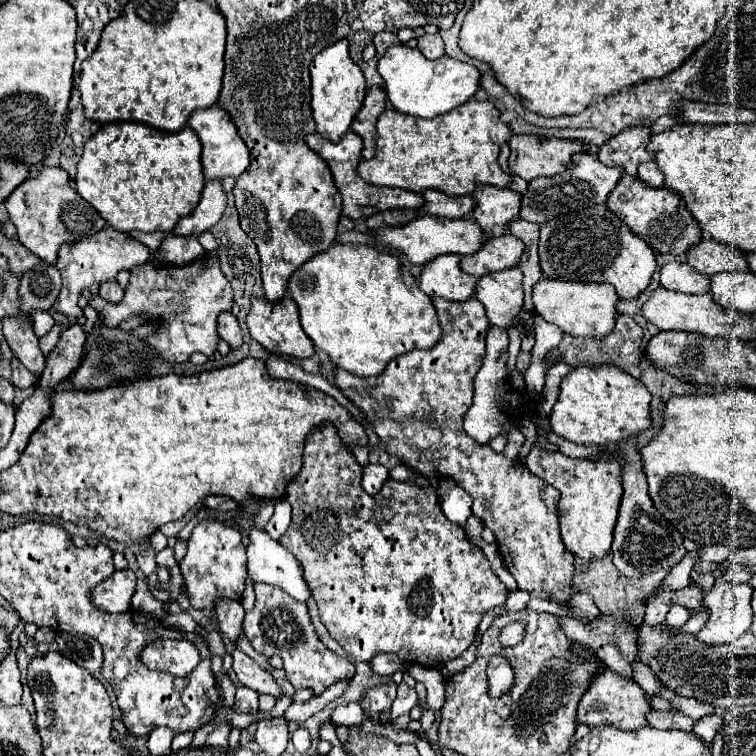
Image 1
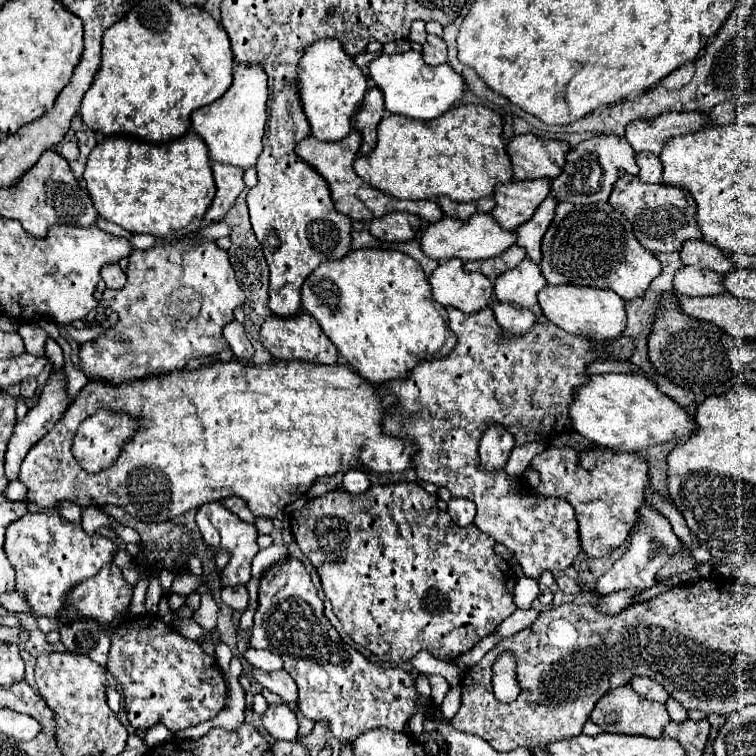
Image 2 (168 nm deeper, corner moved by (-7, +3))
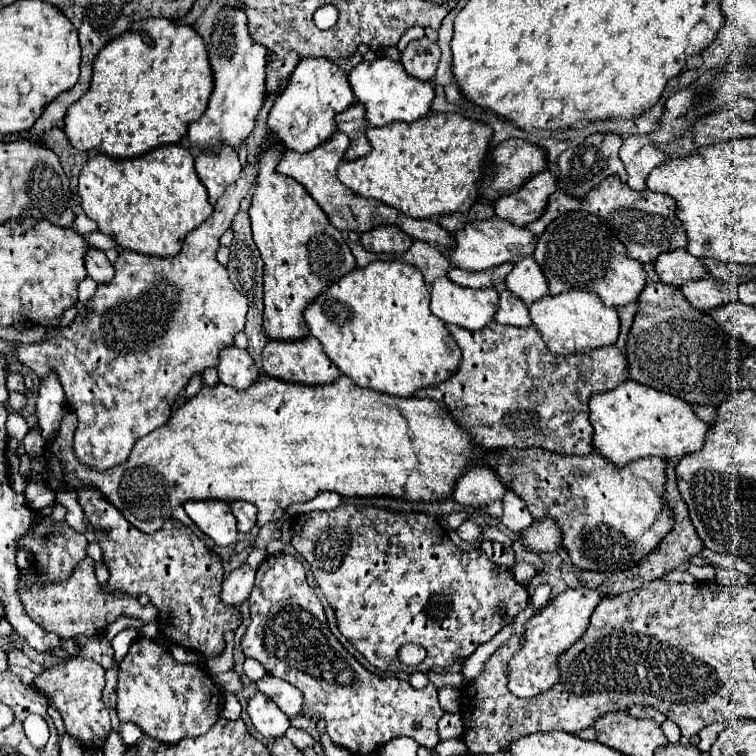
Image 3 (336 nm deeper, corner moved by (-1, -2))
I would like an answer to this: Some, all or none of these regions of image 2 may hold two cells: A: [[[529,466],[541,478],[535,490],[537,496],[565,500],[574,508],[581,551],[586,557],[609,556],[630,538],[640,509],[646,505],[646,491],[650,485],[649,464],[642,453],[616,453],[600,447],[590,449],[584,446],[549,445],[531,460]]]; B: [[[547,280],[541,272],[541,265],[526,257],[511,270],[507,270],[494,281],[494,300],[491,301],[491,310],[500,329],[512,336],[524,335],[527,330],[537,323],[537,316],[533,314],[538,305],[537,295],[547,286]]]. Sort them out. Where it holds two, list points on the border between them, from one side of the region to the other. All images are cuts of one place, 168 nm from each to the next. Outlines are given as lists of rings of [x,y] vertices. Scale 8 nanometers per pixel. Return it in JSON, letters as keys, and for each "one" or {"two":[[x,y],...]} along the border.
{"A":"one","B":{"two":[[494,299],[496,298],[501,302],[514,302],[518,306],[527,307],[532,310]]}}

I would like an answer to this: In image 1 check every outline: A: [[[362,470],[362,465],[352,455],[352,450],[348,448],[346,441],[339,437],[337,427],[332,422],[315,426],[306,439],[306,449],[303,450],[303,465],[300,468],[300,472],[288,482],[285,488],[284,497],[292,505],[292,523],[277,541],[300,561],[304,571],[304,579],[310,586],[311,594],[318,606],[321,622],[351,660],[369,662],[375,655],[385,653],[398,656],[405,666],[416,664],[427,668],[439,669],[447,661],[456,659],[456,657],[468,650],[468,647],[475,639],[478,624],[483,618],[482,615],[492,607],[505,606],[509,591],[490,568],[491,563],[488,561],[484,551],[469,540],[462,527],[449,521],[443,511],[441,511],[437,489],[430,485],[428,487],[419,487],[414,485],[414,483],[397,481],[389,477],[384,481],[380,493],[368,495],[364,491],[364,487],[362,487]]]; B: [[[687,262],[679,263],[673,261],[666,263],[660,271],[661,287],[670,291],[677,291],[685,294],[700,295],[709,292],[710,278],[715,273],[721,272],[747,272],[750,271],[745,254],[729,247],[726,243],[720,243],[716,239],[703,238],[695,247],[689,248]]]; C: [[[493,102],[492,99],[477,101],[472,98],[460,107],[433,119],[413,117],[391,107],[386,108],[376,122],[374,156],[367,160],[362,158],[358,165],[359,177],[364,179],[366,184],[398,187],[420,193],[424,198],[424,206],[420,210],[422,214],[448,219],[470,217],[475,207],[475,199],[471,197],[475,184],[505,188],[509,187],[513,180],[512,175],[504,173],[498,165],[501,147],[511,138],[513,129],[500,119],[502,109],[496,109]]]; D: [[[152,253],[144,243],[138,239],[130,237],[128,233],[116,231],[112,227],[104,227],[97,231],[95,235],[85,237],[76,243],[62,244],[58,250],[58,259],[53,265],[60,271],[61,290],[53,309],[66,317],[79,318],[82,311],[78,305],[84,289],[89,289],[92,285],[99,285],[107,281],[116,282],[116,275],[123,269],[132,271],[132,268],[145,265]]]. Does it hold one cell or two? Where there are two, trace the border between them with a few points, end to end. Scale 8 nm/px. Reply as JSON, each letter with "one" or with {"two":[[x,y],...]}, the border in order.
{"A":"one","B":{"two":[[687,261],[691,266],[709,276]]},"C":{"two":[[421,194],[428,188],[436,188],[452,196],[470,195]]},"D":"one"}

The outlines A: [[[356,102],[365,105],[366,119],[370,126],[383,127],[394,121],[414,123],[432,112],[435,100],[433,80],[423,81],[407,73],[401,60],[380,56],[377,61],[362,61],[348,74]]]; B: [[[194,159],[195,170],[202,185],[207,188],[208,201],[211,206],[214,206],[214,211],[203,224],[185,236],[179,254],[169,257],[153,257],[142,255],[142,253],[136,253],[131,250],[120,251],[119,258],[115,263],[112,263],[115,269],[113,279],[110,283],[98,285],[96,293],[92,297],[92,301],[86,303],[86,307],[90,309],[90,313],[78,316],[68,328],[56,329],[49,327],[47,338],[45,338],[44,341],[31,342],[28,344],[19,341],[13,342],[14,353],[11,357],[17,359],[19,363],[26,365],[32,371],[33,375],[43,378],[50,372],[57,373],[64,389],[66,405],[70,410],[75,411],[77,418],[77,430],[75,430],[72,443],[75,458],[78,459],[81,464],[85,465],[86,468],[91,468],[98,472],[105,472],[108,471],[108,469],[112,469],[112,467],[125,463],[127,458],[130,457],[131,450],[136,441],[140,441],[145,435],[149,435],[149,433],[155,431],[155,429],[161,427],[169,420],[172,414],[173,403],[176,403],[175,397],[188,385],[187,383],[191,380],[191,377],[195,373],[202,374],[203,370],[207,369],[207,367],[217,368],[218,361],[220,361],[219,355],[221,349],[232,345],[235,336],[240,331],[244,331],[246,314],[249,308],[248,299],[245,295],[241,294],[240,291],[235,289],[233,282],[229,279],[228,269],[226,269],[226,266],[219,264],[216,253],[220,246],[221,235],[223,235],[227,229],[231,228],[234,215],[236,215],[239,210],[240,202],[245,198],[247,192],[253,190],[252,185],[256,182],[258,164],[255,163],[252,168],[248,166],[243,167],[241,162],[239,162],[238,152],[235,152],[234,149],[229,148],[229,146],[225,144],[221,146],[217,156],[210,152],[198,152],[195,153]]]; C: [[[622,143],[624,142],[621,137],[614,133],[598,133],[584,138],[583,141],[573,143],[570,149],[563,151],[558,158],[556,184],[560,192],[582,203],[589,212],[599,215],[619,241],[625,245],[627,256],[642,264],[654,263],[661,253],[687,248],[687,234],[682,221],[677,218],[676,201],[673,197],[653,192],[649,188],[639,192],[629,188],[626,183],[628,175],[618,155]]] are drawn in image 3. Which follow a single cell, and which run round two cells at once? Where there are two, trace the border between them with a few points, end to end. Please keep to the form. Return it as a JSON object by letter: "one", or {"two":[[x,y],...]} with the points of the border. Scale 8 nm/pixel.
{"A":"one","B":{"two":[[243,167],[239,176],[217,199],[215,206]]},"C":{"two":[[625,182],[615,175],[606,176],[586,196],[584,205]]}}

